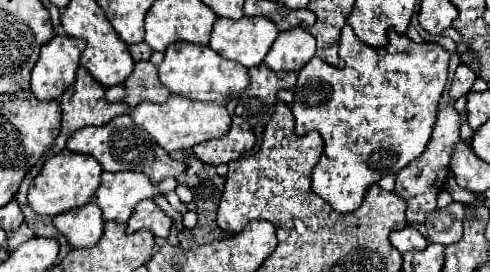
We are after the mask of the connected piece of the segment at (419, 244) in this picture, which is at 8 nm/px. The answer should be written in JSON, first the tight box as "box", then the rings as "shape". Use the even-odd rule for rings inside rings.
{"box":[390,224,428,252],"shape":[[[414,224],[404,226],[402,230],[390,232],[390,242],[398,248],[398,252],[408,252],[408,250],[424,250],[428,246],[428,240],[416,230]]]}

